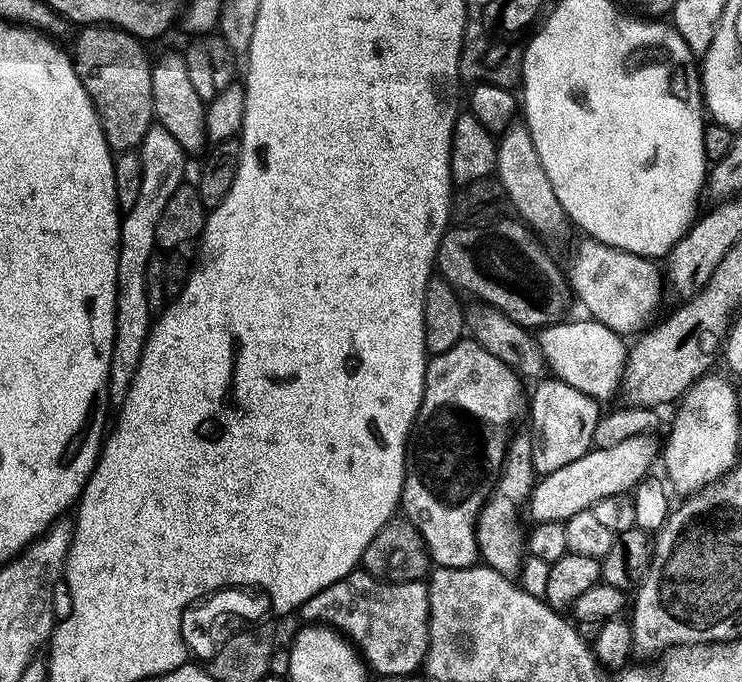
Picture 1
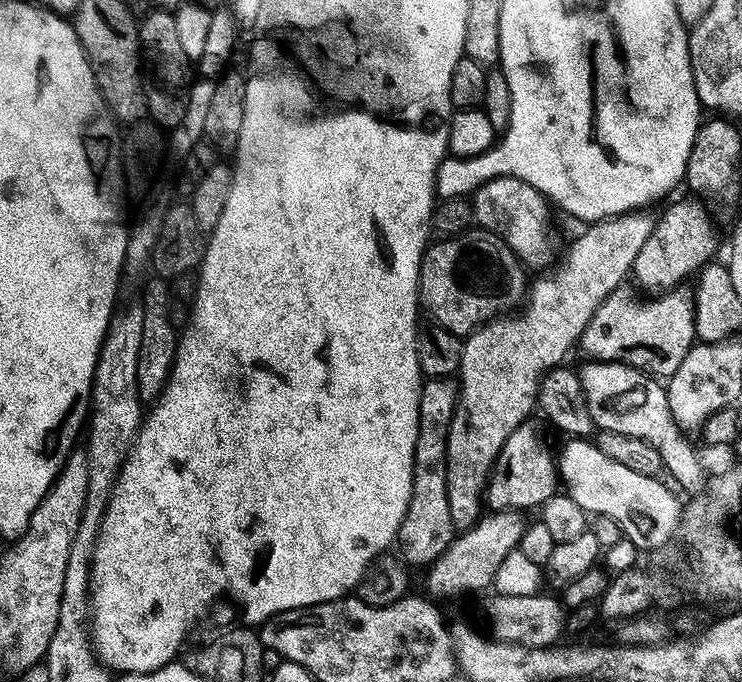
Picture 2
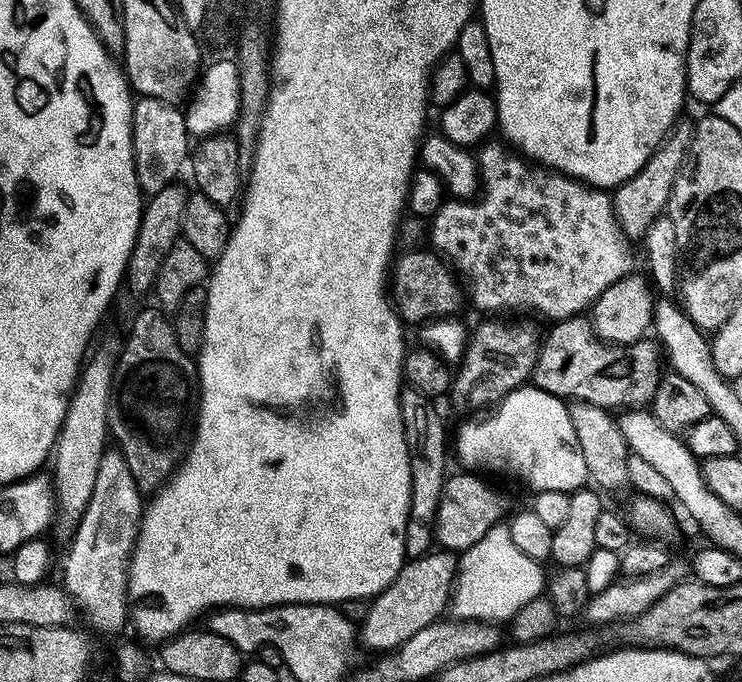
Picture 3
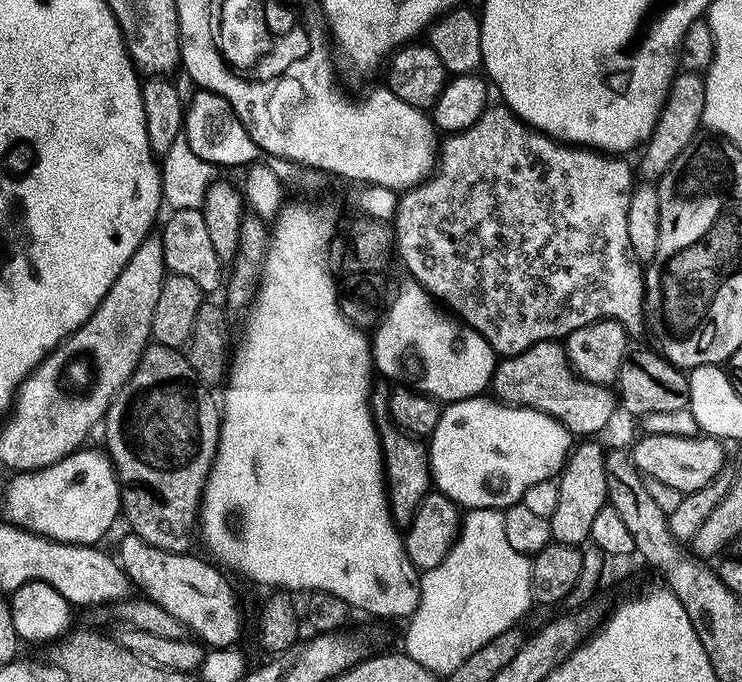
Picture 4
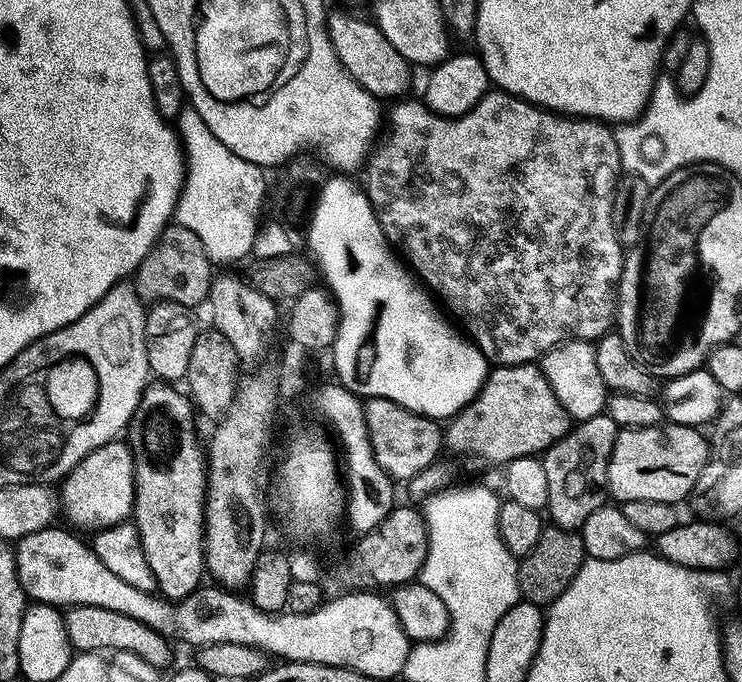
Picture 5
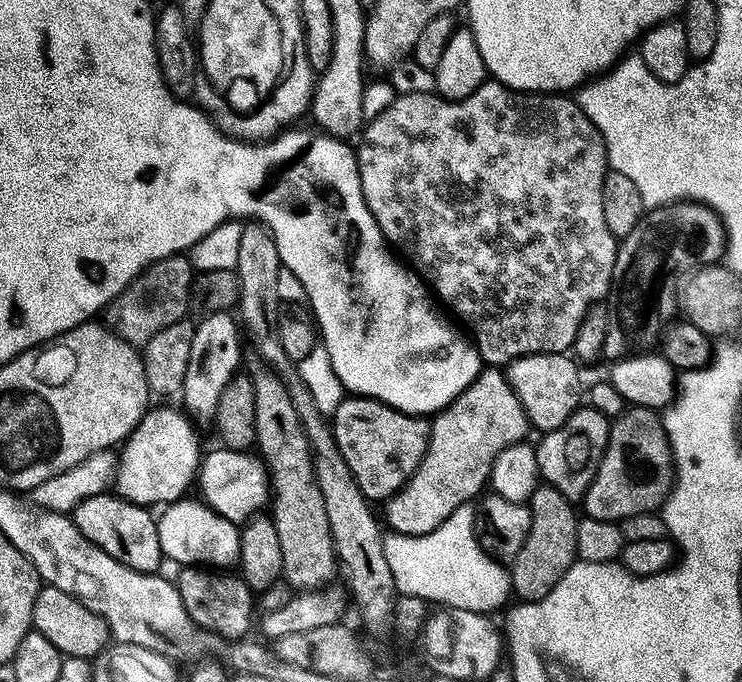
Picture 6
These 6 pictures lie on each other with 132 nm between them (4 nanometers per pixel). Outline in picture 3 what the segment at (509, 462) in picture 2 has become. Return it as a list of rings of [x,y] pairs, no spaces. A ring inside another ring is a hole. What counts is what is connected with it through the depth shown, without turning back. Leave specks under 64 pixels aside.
[[[460,470],[457,473],[457,476],[449,475],[445,479],[442,498],[438,502],[434,540],[441,549],[461,554],[505,519],[504,511],[508,508],[508,500],[502,493],[488,488],[484,481],[487,479],[483,475],[472,470]]]

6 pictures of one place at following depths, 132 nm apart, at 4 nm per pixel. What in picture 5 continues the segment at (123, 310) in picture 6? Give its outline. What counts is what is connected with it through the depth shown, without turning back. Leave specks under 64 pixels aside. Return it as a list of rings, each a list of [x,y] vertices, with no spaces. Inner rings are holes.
[[[172,222],[160,233],[156,245],[134,273],[134,287],[145,302],[168,301],[174,304],[202,305],[209,299],[209,288],[214,277],[214,264],[209,259],[203,242],[192,230]]]

